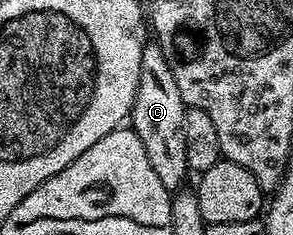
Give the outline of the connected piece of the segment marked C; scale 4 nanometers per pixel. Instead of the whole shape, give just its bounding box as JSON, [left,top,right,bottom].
[131,44,190,192]

